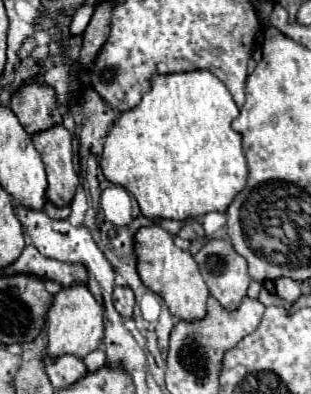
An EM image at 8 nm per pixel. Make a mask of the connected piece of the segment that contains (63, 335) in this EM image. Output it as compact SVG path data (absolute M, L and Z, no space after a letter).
M77 284L71 288L63 288L59 294L55 294L53 306L49 308L47 318L47 356L59 358L63 354L73 354L77 358L85 358L89 352L97 350L97 346L103 340L103 322L105 322L105 310L97 304L95 296L89 292L87 286Z

